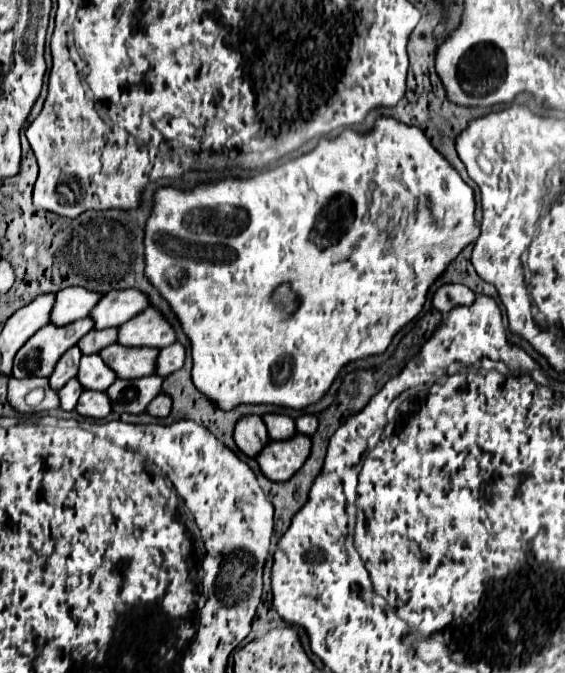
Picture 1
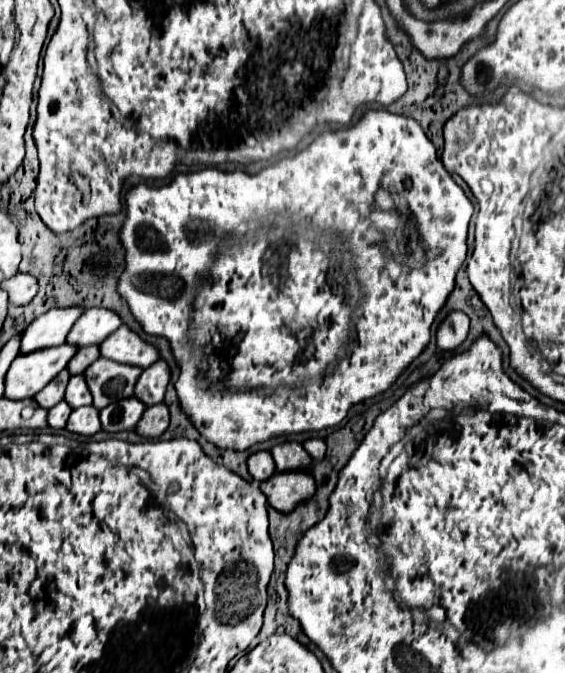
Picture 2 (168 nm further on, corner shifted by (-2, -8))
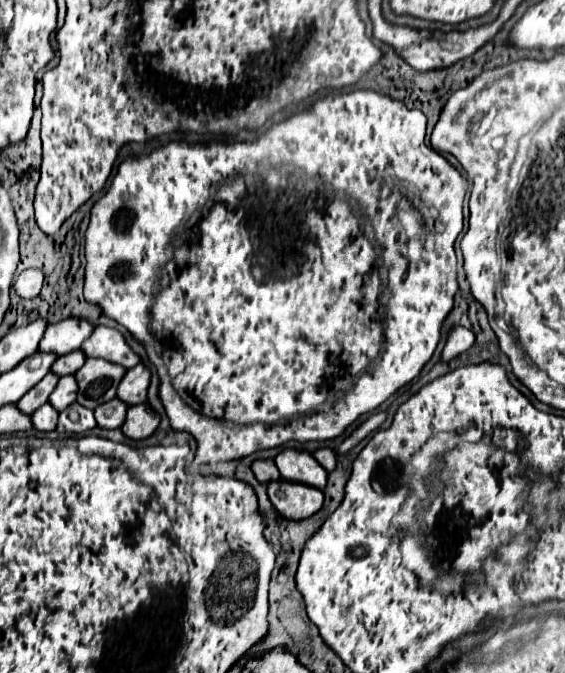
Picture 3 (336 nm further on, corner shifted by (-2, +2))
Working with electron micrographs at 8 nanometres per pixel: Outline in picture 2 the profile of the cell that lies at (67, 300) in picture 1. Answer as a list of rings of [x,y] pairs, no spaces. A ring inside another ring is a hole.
[[[79,306],[63,308],[63,310],[53,308],[47,314],[33,320],[21,334],[19,354],[31,354],[37,350],[61,346],[67,338],[67,330],[71,330],[71,326],[75,324],[81,312],[83,308]]]

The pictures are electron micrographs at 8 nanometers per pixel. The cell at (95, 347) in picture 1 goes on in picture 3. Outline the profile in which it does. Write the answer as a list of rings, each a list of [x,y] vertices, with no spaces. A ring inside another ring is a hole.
[[[75,350],[67,356],[59,356],[55,360],[55,364],[51,366],[51,372],[55,372],[57,376],[67,376],[67,374],[75,374],[83,362],[87,360],[87,356],[83,356],[83,350]]]

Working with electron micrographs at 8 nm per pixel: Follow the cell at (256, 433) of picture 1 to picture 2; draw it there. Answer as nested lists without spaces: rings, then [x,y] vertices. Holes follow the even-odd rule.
[[[265,450],[249,456],[247,464],[249,464],[249,474],[257,482],[265,482],[267,478],[271,478],[271,474],[275,474],[275,462],[273,462],[271,454]]]

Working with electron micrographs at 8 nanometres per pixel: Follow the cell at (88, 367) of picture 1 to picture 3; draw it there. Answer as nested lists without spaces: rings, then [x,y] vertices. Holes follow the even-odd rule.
[[[63,376],[63,378],[59,378],[57,388],[55,388],[53,394],[49,396],[49,402],[61,412],[61,410],[65,410],[69,404],[75,402],[77,390],[79,390],[79,386],[75,384],[75,376]]]

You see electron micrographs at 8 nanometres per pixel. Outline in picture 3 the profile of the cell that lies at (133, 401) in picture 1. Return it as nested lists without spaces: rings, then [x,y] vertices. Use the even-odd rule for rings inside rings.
[[[119,398],[109,400],[107,404],[101,404],[99,408],[95,408],[97,426],[101,426],[101,428],[119,428],[125,422],[127,408],[129,406],[123,404],[123,400],[119,400]]]

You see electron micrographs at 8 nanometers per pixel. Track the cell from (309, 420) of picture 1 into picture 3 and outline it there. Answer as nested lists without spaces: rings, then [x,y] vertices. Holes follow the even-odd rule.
[[[319,448],[313,452],[313,458],[327,470],[331,472],[335,468],[335,452],[331,448]]]

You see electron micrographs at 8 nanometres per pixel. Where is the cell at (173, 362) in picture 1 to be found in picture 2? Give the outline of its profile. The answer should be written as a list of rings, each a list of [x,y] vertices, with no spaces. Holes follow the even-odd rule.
[[[157,360],[147,370],[141,372],[137,384],[135,384],[135,398],[139,398],[145,406],[155,406],[163,402],[165,388],[169,384],[169,366],[163,360]]]

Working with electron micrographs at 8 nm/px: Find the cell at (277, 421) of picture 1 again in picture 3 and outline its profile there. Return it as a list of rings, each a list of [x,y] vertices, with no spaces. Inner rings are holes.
[[[285,448],[275,456],[275,464],[283,480],[309,484],[319,490],[327,484],[327,470],[319,466],[319,462],[305,450]]]

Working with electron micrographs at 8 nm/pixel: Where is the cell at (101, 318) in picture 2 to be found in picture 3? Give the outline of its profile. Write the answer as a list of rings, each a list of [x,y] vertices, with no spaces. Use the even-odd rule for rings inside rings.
[[[65,318],[61,322],[49,324],[45,336],[39,344],[41,352],[55,352],[57,356],[65,356],[75,348],[81,348],[83,340],[91,336],[95,326],[89,320],[79,318]]]

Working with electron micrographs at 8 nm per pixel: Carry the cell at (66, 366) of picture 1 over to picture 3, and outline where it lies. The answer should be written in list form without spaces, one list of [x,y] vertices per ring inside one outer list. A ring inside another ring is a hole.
[[[49,372],[41,382],[37,382],[37,384],[17,402],[19,410],[21,410],[21,412],[27,412],[27,414],[33,414],[39,406],[43,406],[43,404],[49,400],[51,392],[55,390],[57,380],[59,380],[59,378],[53,376],[53,372]]]

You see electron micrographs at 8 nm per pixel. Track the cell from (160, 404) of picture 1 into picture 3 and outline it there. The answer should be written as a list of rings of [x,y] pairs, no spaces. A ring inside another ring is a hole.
[[[135,404],[127,410],[127,420],[121,426],[123,434],[133,440],[143,440],[155,432],[161,416],[149,404]]]

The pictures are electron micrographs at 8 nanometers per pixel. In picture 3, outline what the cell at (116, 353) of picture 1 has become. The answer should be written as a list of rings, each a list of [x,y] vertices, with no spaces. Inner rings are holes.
[[[87,358],[83,368],[75,374],[79,382],[77,402],[93,410],[103,402],[113,400],[125,372],[125,368],[119,368],[119,364],[111,364],[109,360]]]

